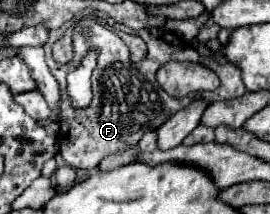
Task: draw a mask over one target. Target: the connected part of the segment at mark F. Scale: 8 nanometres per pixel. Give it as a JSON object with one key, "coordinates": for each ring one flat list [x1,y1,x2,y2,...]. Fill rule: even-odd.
{"coordinates":[[90,20,88,26,92,28,92,38,84,38,80,36,80,28,74,30,74,58,68,64,58,64,52,60,50,48,56,42,56,38,63,36,64,32,71,26,71,21,64,23,58,30,50,32,48,42,44,44,44,52,46,52,46,62,50,66,50,72,56,76,56,80,60,82,60,94,62,94,62,116,64,122,60,126,62,136,58,136,58,152,62,156,62,160,72,166,72,168,94,168,100,164,100,160,104,156,108,156,110,152,122,152,126,148,134,148,138,146,140,138,146,132,154,132,158,130,172,114,176,114,178,110,182,110,182,106,186,106,190,100,186,98,170,98,156,82,154,74,156,70,170,62,170,60,180,60,180,62,200,62,202,66,208,66,210,70,214,70,220,78,220,88,216,90,216,100,230,100,230,98,238,98,246,92,244,84,242,84,242,72,238,66,234,66,230,60,226,60,226,56,218,50,212,52,212,56,202,56,198,54,190,44,186,44,182,38,178,38,176,34,164,30,164,28,144,28,140,32,136,32,148,46,148,56,146,60,132,64,130,60,130,52,126,48,126,44,122,42,122,38,118,38,114,34,112,28,98,24,96,20],[88,44,96,44,96,48,100,50,100,62,92,74,92,102,86,110,74,110,68,94,66,94,66,74,70,72,70,68,74,68,80,62,80,54,86,54]]}

